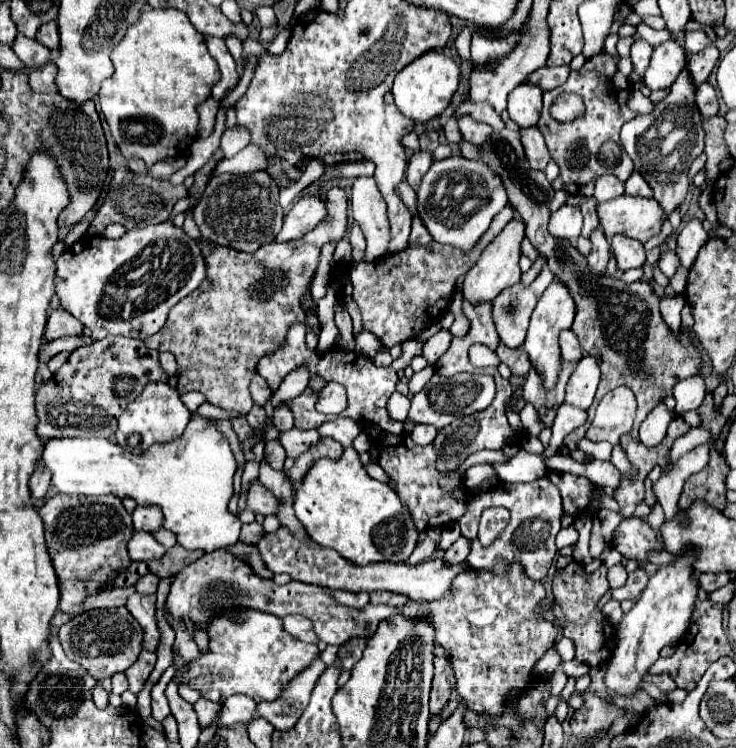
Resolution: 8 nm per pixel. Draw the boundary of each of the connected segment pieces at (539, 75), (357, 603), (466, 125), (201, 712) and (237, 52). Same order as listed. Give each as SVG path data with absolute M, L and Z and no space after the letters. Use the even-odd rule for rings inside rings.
M541 67L537 69L537 73L531 73L527 81L533 85L539 85L543 91L549 91L559 87L567 77L569 77L569 67L553 67L553 69Z
M333 591L333 597L349 607L365 607L369 603L369 593L349 593L349 591Z
M469 115L459 117L459 121L457 121L457 123L459 123L461 137L463 137L465 141L473 143L473 145L479 145L479 143L487 141L487 139L491 137L491 133L493 133L493 129L491 129L489 125L479 123L479 121L475 121L473 117L469 117Z
M201 697L193 706L197 713L201 730L207 728L212 723L222 707L218 703L213 703L204 697Z
M229 37L229 39L225 39L227 41L227 47L229 47L229 51L231 51L231 55L233 56L233 59L235 59L235 63L237 65L237 72L239 75L239 78L243 75L243 59L242 59L242 53L243 53L243 45L235 39L235 37Z

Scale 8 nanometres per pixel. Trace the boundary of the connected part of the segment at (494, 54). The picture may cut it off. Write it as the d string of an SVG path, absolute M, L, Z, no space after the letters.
M517 31L513 35L507 35L507 37L499 37L499 39L487 39L487 37L481 37L481 35L473 33L471 63L473 65L483 65L483 63L491 63L491 61L507 57L507 53L515 47L519 37L521 37L521 31Z

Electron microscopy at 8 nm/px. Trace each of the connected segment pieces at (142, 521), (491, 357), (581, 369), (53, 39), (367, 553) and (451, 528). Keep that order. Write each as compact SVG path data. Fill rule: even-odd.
M137 507L133 511L133 525L137 531L147 531L147 533L153 533L157 529L161 529L161 521L163 521L163 515L161 515L161 509L159 507Z
M473 345L469 349L469 357L475 367L497 367L501 363L495 351L489 351L485 345Z
M585 355L566 385L565 401L587 410L593 403L599 385L599 365L597 359Z
M49 21L45 25L41 25L41 29L37 31L37 37L35 37L39 43L43 43L47 49L51 51L57 51L59 47L59 31L57 31L57 23L55 21Z
M339 417L335 421L323 423L317 428L321 436L328 436L345 447L339 461L319 459L305 475L301 489L295 495L295 513L309 537L321 545L335 549L343 559L355 565L367 563L405 563L413 553L419 533L413 525L409 509L405 509L399 495L385 483L375 481L363 469L357 451L351 447L353 439L361 433L361 425L353 419Z
M457 523L445 525L445 529L443 529L443 539L441 539L441 545L437 547L437 551L445 551L445 549L447 549L449 545L453 545L457 539L459 539L459 525L457 525Z

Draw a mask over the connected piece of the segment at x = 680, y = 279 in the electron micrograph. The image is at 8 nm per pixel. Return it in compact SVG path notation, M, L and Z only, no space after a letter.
M679 263L677 265L677 271L675 271L675 275L669 279L669 285L673 287L673 291L677 293L677 295L683 295L683 291L685 291L685 285L687 285L687 269Z

